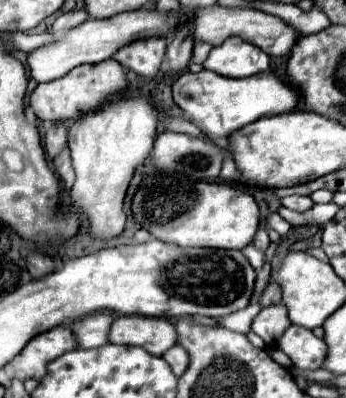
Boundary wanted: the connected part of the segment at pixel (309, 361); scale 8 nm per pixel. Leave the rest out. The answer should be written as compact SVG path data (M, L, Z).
M290 325L284 331L278 347L292 359L296 367L308 371L320 369L328 355L328 345L322 339L314 337L312 331L300 325Z

